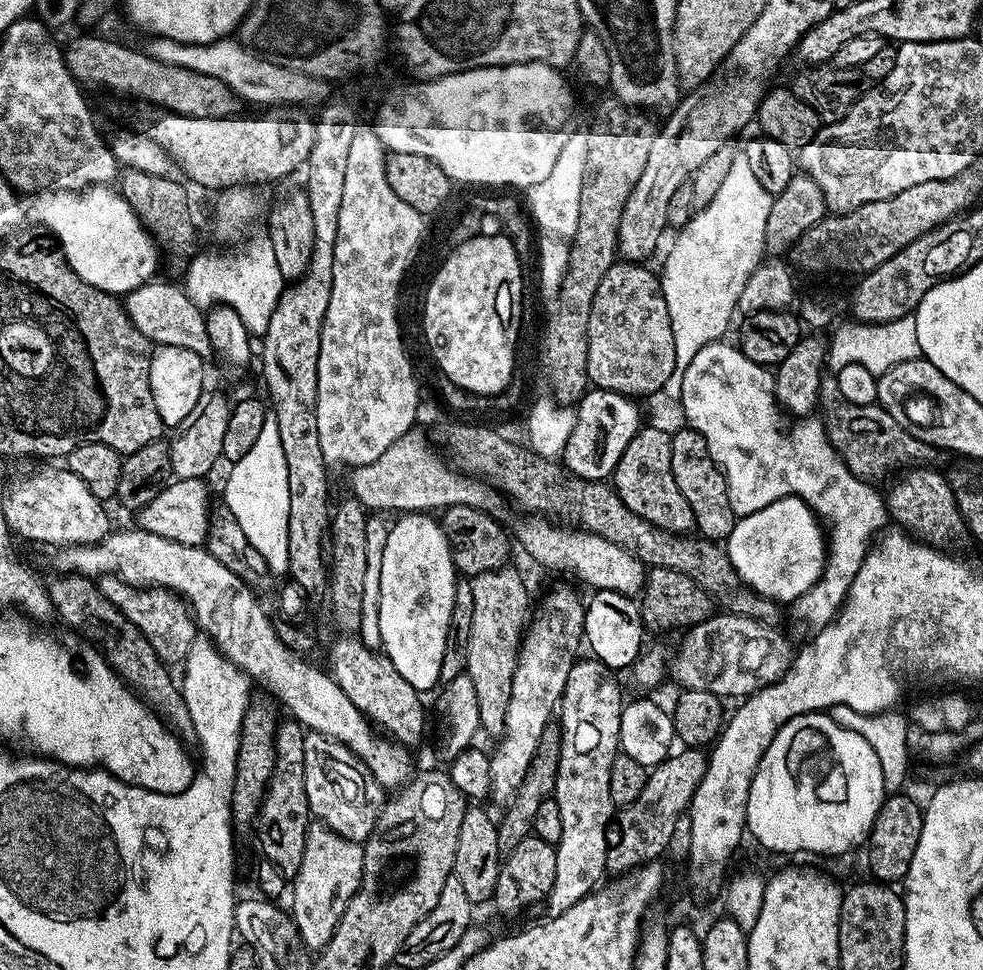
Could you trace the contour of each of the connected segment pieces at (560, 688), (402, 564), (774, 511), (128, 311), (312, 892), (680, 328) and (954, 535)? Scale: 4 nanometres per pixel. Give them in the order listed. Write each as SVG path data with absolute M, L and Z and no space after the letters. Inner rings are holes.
M556 590L554 591L546 600L545 604L541 606L540 613L536 617L531 617L530 623L526 628L526 635L523 637L522 643L518 649L518 655L516 658L516 669L512 675L512 697L508 700L508 715L507 723L502 735L502 739L499 741L500 749L496 753L491 753L491 763L492 763L492 788L491 788L491 799L503 800L503 802L508 802L512 800L513 796L517 792L519 784L523 780L523 776L526 774L527 767L530 766L531 759L534 758L535 748L539 744L539 739L542 736L543 727L548 724L549 721L553 719L554 713L557 711L558 705L560 703L560 696L564 692L564 687L566 686L566 678L570 678L570 670L578 663L578 657L581 655L580 644L582 648L582 641L584 640L584 609L585 605L568 590Z
M413 511L401 515L395 525L394 523L388 529L388 537L386 538L385 550L382 551L382 570L381 570L381 598L377 604L377 626L375 631L380 634L382 651L384 655L390 658L390 662L394 666L394 670L398 670L398 674L402 674L402 678L406 678L406 682L410 682L410 686L414 686L417 692L427 694L432 687L440 684L439 670L442 667L442 658L444 657L444 647L448 645L450 639L450 629L452 628L452 612L456 609L456 581L458 579L458 569L452 561L452 548L448 544L448 538L444 534L444 530L439 519L434 518L435 515L425 514L423 511Z
M783 496L762 510L739 517L726 537L726 551L737 577L758 595L794 602L824 572L826 532L807 502L798 496Z
M161 278L138 286L123 297L124 312L130 322L153 345L182 346L182 350L194 350L205 358L213 355L212 333L208 330L205 313L190 299L187 291L176 284L167 284Z
M323 822L309 823L302 866L296 873L290 888L292 908L290 915L298 930L302 944L312 952L318 952L329 944L348 901L360 887L364 875L364 844L347 840L332 831Z
M742 154L734 158L734 164L722 186L718 186L718 194L714 194L714 202L710 206L699 209L684 228L675 233L676 236L676 288L665 287L666 310L670 310L670 326L674 330L674 358L677 373L686 370L690 362L694 362L694 354L702 350L702 346L715 344L720 336L732 324L732 315L737 315L738 305L742 298L742 290L746 287L746 278L765 259L764 239L766 238L766 218L770 218L770 206L773 195L767 193L750 170L749 163Z
M912 466L900 474L889 486L888 492L886 491L886 512L900 523L897 525L901 529L915 534L921 541L933 546L948 546L944 544L965 535L964 513L958 506L956 495L948 485L948 477L943 471L935 472L932 466Z

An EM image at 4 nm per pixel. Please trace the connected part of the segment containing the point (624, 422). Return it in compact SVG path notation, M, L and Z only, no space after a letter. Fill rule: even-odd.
M589 387L575 405L576 420L574 430L567 439L563 450L565 457L571 456L573 472L586 480L609 479L618 466L626 446L642 427L640 408L635 399L611 392L605 388Z

